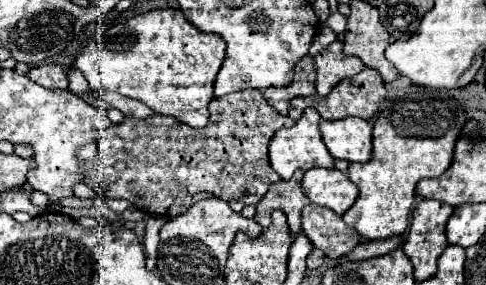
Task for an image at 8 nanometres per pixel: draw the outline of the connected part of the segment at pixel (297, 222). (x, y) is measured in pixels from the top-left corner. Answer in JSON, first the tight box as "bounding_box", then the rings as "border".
{"bounding_box":[253,171,311,233],"border":[[[295,171],[289,181],[281,179],[273,183],[269,191],[257,203],[257,211],[253,217],[255,223],[267,229],[271,225],[271,213],[275,209],[281,209],[287,215],[291,233],[299,233],[301,231],[301,209],[311,203],[309,197],[301,189],[301,179],[303,179],[303,171]]]}

